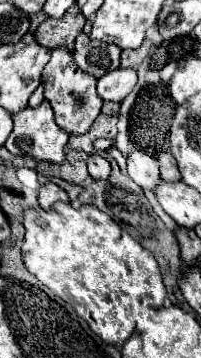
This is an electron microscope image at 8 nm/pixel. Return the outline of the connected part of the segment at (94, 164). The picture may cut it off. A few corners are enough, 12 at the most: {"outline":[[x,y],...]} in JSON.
{"outline":[[88,155],[94,179],[110,177],[110,163],[102,155]]}

